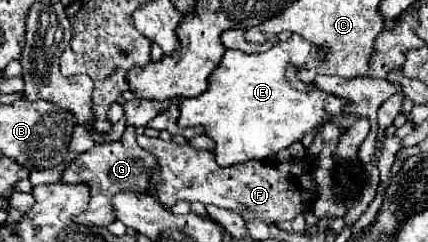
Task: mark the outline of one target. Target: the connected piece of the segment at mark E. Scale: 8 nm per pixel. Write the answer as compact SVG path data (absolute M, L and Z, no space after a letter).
M292 35L288 41L276 43L270 51L248 55L240 51L226 51L222 57L222 63L214 69L214 73L208 77L208 91L204 91L198 97L182 99L180 101L180 119L178 125L204 125L206 135L216 141L216 161L220 167L230 167L236 163L246 163L250 159L266 159L270 153L278 153L280 149L290 147L296 141L302 141L304 135L312 133L316 135L322 125L330 123L334 115L342 115L352 101L344 97L336 97L330 93L324 93L322 89L312 87L310 91L298 91L286 81L288 69L302 71L304 69L316 69L324 63L322 57L328 55L326 47L316 47L310 41L304 41L300 35Z

